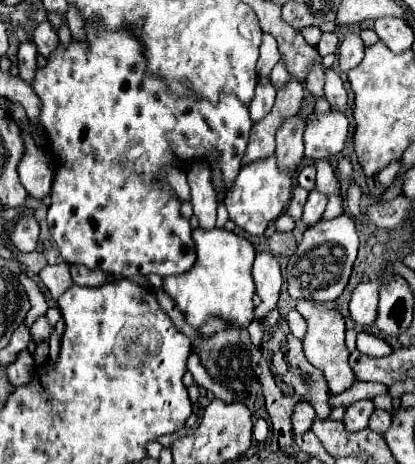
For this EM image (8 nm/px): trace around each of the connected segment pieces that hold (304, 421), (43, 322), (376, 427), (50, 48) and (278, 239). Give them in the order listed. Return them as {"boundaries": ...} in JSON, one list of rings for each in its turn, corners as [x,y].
{"boundaries":[[[[300,402],[296,408],[294,408],[294,414],[292,414],[292,426],[294,426],[294,434],[306,434],[310,428],[312,428],[312,422],[314,422],[316,414],[314,414],[314,408],[306,402]]],[[[40,316],[40,318],[36,318],[36,322],[30,326],[30,336],[32,336],[32,340],[38,344],[38,342],[44,342],[44,340],[48,340],[48,334],[50,334],[50,324],[48,324],[48,320],[44,318],[44,316]]],[[[376,410],[372,414],[372,420],[370,420],[370,428],[378,434],[386,434],[388,432],[388,426],[390,426],[390,414],[384,412],[384,410]]],[[[50,22],[38,24],[34,30],[34,44],[42,56],[52,56],[52,52],[58,48],[58,34]]],[[[274,232],[270,236],[270,250],[274,254],[280,254],[280,256],[292,256],[294,250],[296,250],[296,240],[292,236],[292,232]]]]}

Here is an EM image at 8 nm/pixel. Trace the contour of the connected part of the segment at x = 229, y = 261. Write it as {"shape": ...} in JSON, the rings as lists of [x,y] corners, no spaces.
{"shape":[[[194,230],[192,240],[196,242],[196,264],[192,270],[168,276],[162,280],[164,292],[174,300],[182,312],[184,322],[196,332],[212,318],[222,320],[228,328],[248,328],[254,322],[254,282],[252,262],[256,258],[254,246],[234,232],[228,230]]]}

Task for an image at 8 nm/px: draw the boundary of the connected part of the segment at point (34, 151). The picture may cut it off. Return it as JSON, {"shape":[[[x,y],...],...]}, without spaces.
{"shape":[[[22,132],[22,140],[26,146],[26,156],[20,162],[20,178],[28,194],[42,200],[44,196],[50,194],[54,164],[48,152],[42,152],[36,148],[34,138],[28,132]]]}

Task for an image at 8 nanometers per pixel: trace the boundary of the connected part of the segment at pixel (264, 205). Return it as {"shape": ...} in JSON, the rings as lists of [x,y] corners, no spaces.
{"shape":[[[266,158],[262,162],[254,162],[248,164],[240,170],[240,174],[236,176],[236,180],[232,182],[230,190],[226,192],[224,204],[228,208],[230,220],[240,226],[242,230],[246,230],[252,236],[262,236],[264,230],[268,228],[268,224],[272,220],[276,220],[284,208],[290,202],[290,194],[292,194],[292,184],[294,184],[294,176],[292,172],[280,174],[278,166],[276,166],[276,158]]]}

